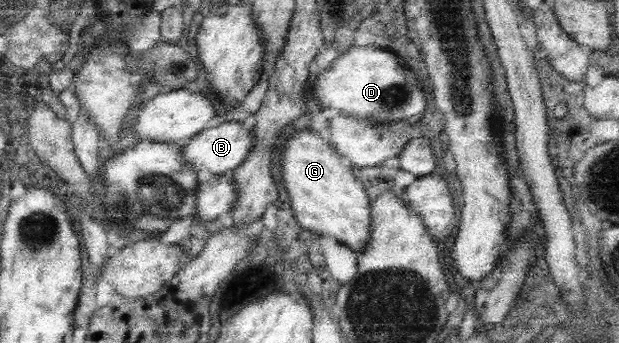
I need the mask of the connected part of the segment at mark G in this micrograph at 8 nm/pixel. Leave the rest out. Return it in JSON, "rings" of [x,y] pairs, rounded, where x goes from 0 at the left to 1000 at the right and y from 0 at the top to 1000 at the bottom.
{"rings":[[[499,376],[470,391],[454,440],[454,507],[473,633],[489,673],[535,688],[583,741],[599,694],[599,601],[583,528],[532,411]]]}

